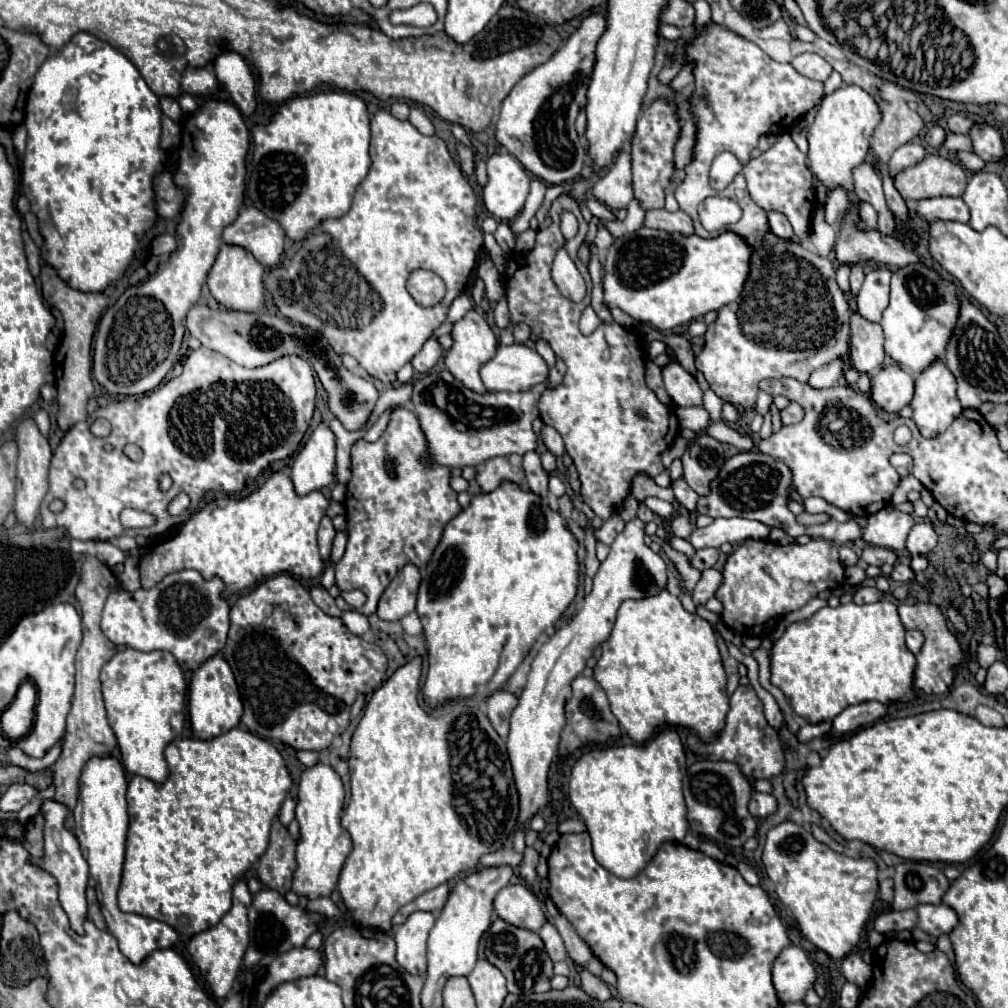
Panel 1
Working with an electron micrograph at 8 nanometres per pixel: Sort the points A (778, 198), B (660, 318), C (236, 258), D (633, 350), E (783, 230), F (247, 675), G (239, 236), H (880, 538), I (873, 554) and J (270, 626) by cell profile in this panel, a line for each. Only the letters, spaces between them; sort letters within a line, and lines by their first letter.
A
B
C
D
E
F J
G
H
I

